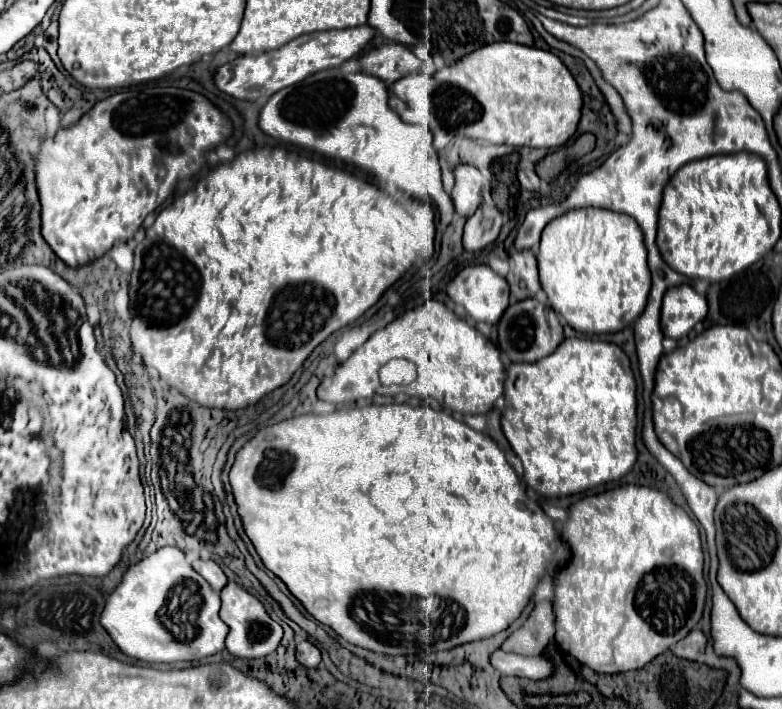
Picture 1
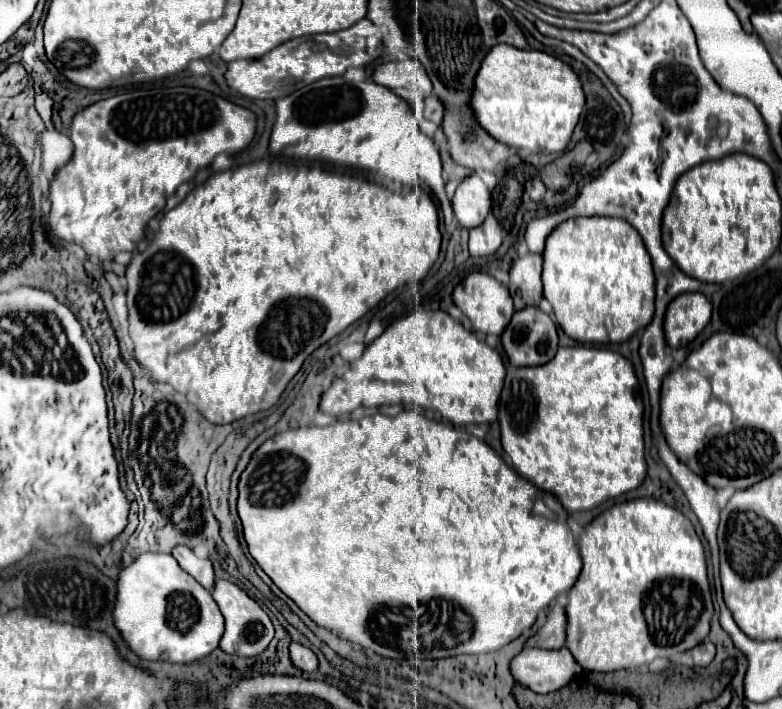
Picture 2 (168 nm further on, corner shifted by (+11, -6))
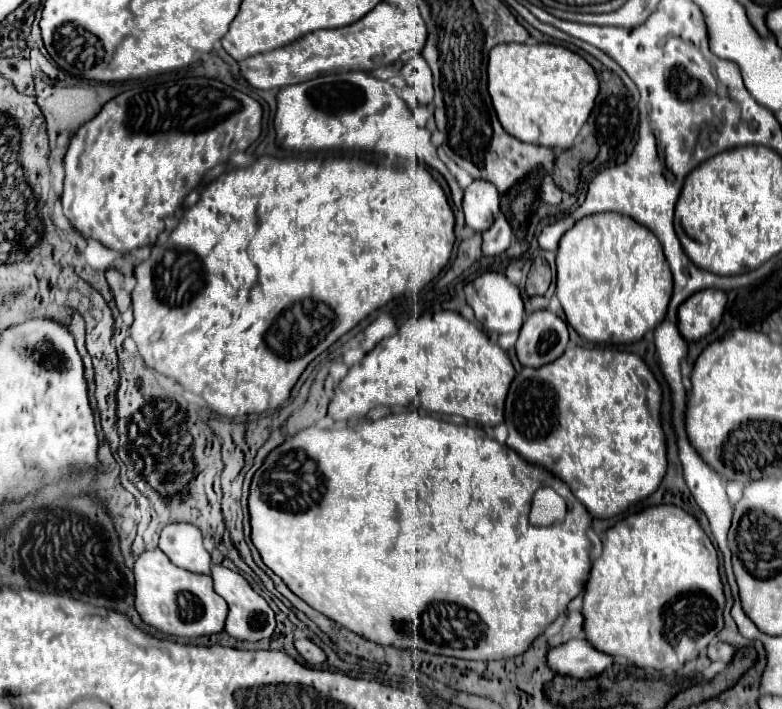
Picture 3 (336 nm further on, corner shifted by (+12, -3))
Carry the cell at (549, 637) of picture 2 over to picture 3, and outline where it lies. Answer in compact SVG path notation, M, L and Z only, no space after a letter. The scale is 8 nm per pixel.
M581 611L569 613L569 619L563 625L561 633L557 633L555 637L549 639L549 647L559 647L559 645L563 645L571 639L577 639L577 637L583 637L583 613Z

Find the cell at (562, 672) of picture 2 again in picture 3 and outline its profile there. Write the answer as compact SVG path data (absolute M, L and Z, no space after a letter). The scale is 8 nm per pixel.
M571 639L569 643L549 651L549 665L559 675L589 679L613 665L613 657L597 651L587 639Z

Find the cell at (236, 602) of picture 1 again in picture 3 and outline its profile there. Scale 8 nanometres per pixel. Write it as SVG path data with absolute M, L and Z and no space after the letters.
M211 565L211 577L215 583L215 591L227 601L229 605L229 617L225 623L225 631L235 637L235 639L243 639L243 641L259 641L265 637L271 637L273 629L275 629L275 613L273 609L267 605L267 601L257 595L251 585L235 571L223 567L223 565Z

